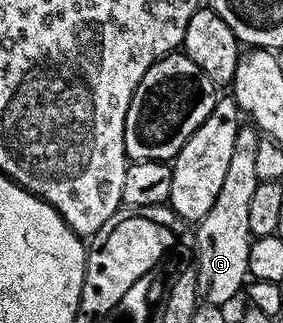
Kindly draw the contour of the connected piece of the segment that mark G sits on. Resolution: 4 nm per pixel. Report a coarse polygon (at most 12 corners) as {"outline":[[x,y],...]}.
{"outline":[[239,125],[216,204],[194,230],[199,295],[225,307],[248,282],[259,131]]}

